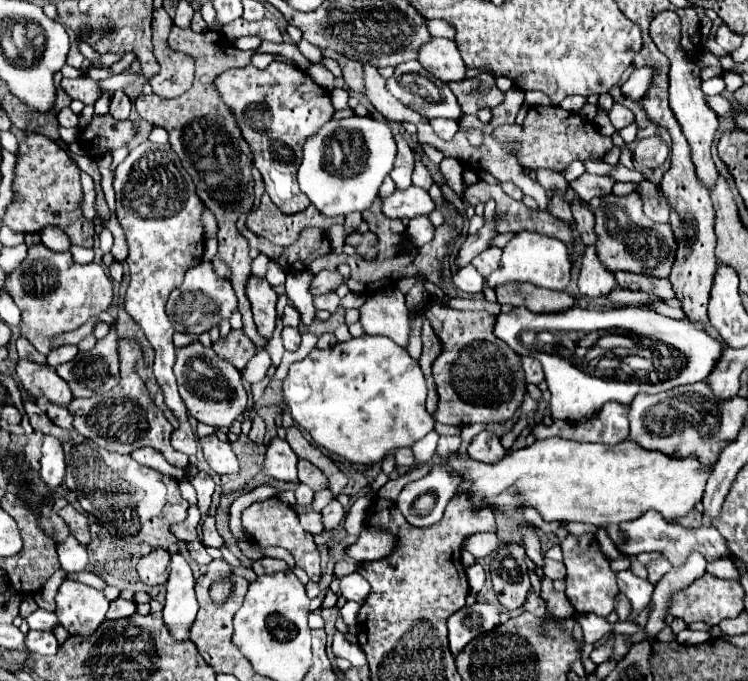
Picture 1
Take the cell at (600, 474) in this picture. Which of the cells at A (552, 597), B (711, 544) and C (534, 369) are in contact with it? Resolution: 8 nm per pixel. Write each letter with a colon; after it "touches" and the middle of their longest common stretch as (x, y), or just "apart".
A: apart
B: touches (641, 516)
C: apart

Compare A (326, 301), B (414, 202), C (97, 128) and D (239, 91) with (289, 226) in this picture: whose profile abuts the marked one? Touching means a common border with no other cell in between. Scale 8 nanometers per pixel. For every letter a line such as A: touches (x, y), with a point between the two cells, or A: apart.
A: apart
B: apart
C: apart
D: touches (280, 209)

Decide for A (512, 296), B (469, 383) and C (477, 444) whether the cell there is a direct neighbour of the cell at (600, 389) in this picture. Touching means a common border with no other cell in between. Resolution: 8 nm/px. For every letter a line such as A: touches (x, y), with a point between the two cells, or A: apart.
A: touches (542, 312)
B: touches (503, 340)
C: apart

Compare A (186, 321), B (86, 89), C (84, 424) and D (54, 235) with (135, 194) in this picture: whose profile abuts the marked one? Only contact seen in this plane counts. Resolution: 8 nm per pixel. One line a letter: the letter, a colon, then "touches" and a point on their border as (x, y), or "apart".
A: touches (172, 291)
B: apart
C: touches (174, 447)
D: apart

